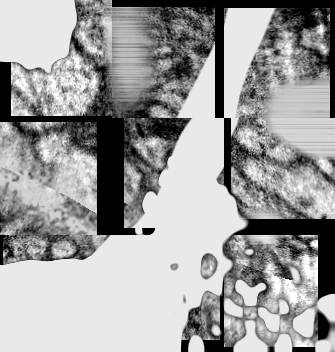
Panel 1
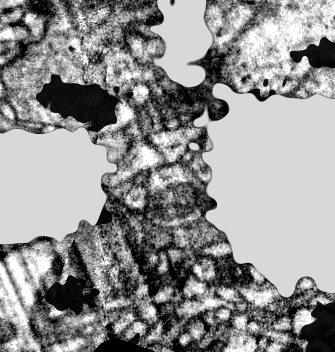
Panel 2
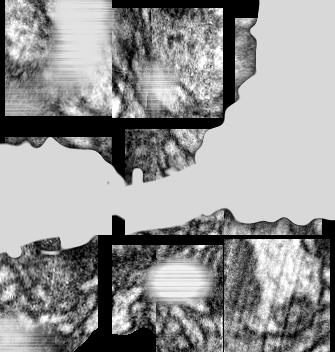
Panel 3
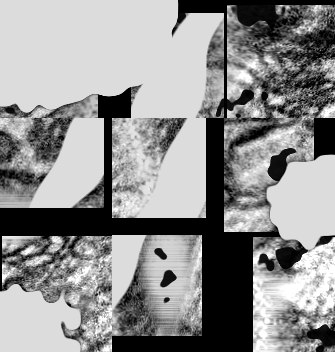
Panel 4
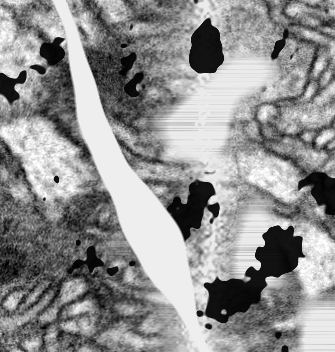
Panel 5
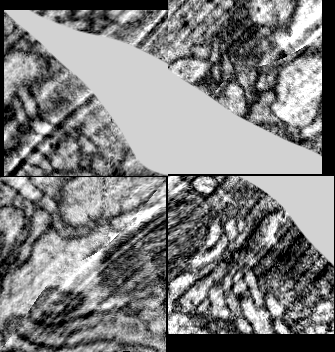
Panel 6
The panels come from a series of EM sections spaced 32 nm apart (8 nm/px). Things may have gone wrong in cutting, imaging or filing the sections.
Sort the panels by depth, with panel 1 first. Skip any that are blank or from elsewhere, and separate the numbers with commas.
1, 2, 5, 4, 6, 3

